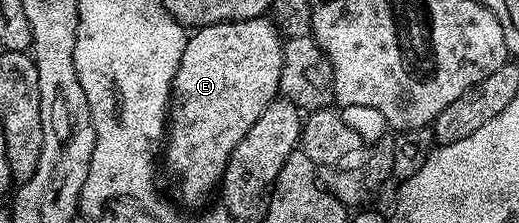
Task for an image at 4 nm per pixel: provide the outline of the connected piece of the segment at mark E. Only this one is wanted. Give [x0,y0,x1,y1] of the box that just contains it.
[163,18,283,207]

